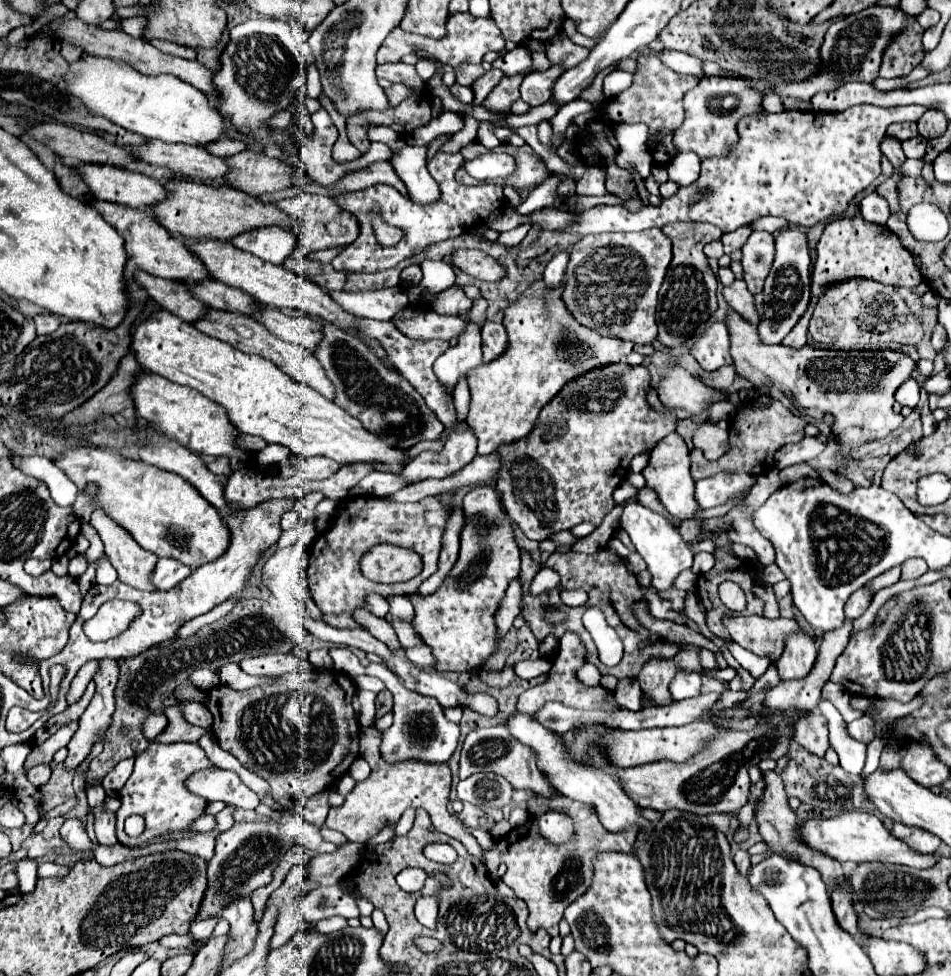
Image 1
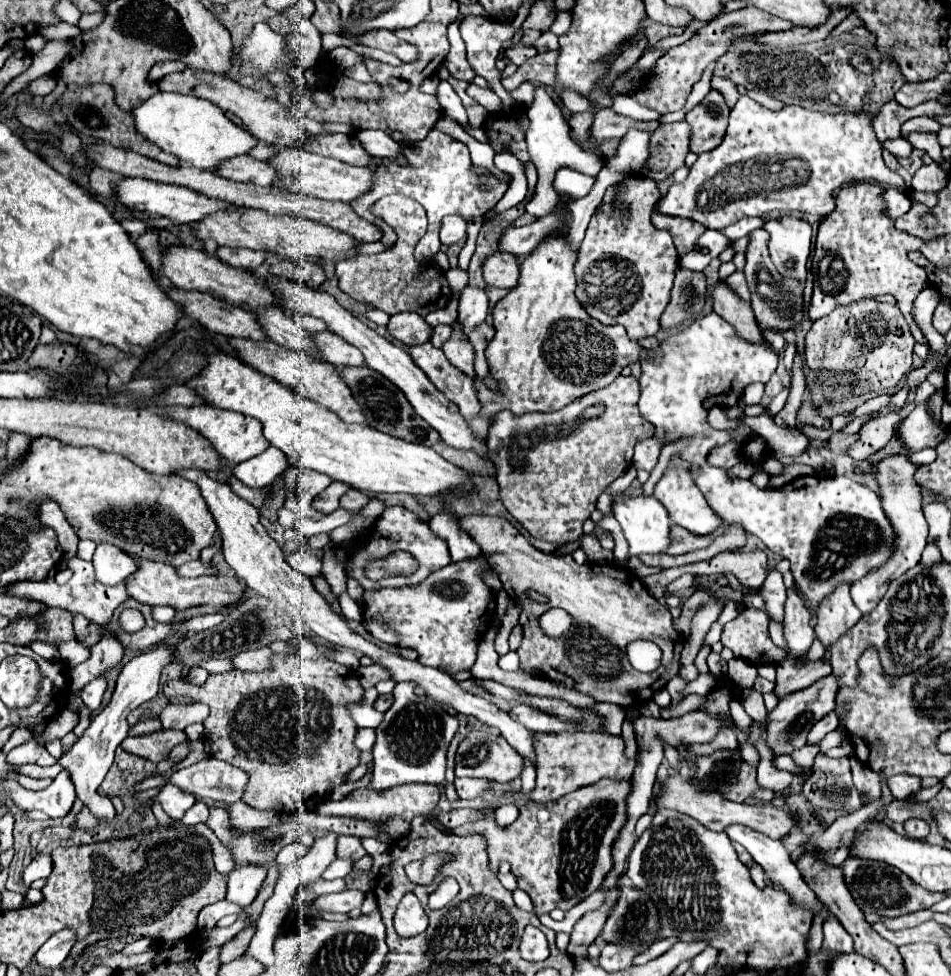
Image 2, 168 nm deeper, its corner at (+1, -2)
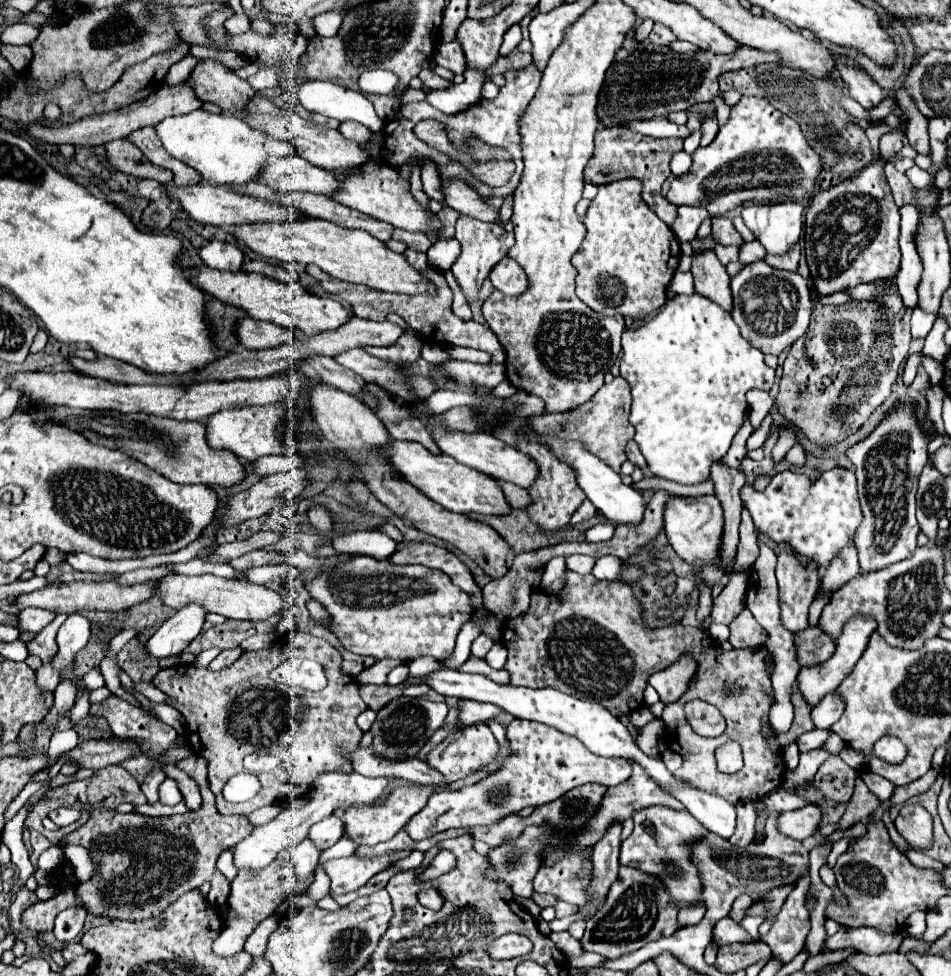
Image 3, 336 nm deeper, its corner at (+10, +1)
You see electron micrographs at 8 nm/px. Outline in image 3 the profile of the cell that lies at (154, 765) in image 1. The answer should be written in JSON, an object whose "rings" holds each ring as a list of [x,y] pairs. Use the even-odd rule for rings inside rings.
{"rings":[[[166,778],[162,784],[160,784],[160,802],[162,804],[168,804],[168,806],[174,806],[182,800],[180,796],[180,790],[178,790],[178,784],[176,780],[172,778]]]}

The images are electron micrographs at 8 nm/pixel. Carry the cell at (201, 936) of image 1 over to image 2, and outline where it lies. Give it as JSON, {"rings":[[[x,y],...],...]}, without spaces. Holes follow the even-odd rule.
{"rings":[[[223,900],[221,903],[215,903],[215,905],[205,907],[205,909],[199,913],[199,923],[197,923],[197,927],[199,927],[201,931],[203,931],[203,929],[213,929],[215,923],[217,923],[221,917],[231,914],[239,915],[244,912],[245,908],[237,907],[237,905],[233,905],[233,903]]]}

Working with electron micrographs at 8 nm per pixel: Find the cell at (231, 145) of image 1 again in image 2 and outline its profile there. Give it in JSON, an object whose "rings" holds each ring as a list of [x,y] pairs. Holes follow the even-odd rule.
{"rings":[[[259,143],[253,151],[251,151],[251,155],[255,157],[255,159],[261,159],[261,161],[269,161],[273,155],[275,155],[275,149],[273,147],[269,147],[267,143]]]}

